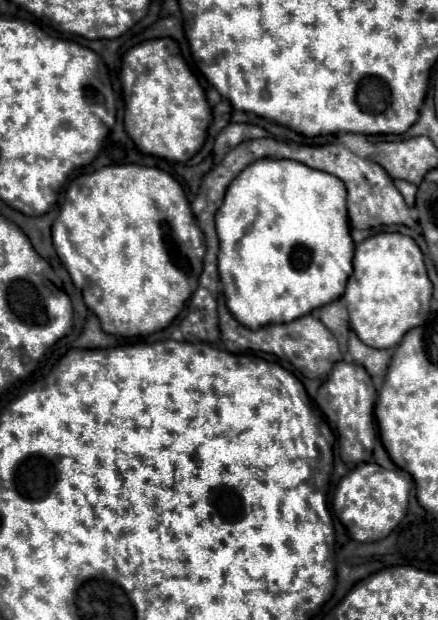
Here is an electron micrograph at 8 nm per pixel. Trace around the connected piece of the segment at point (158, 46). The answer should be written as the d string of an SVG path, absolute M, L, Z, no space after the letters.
M172 38L148 40L132 47L122 58L124 126L136 148L164 160L186 162L204 144L212 120L206 94L186 66Z

